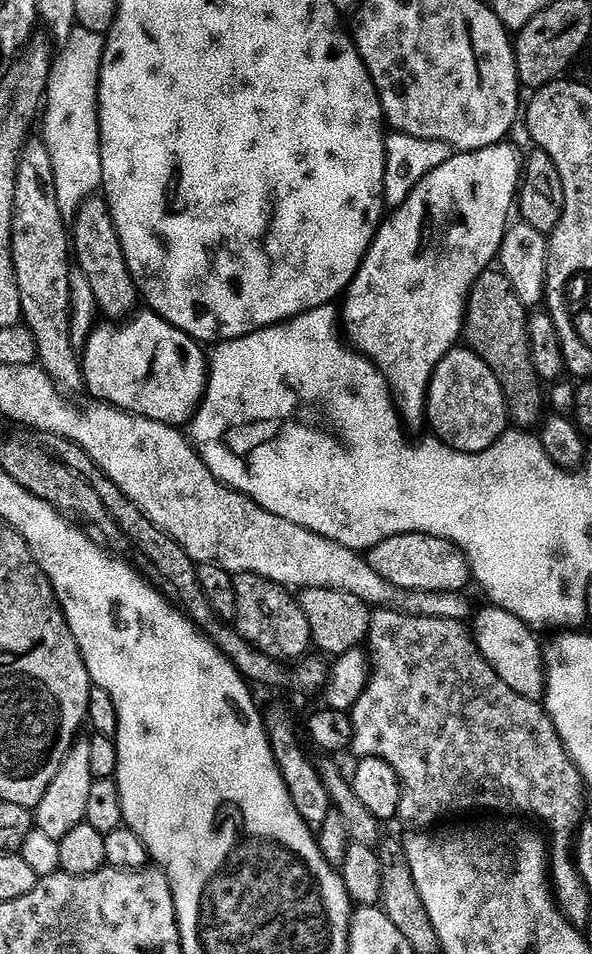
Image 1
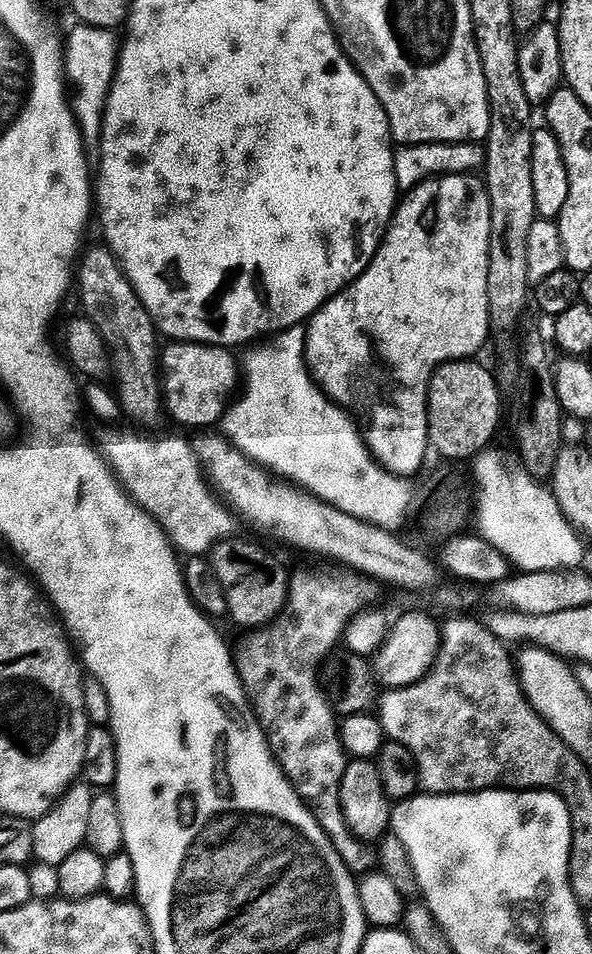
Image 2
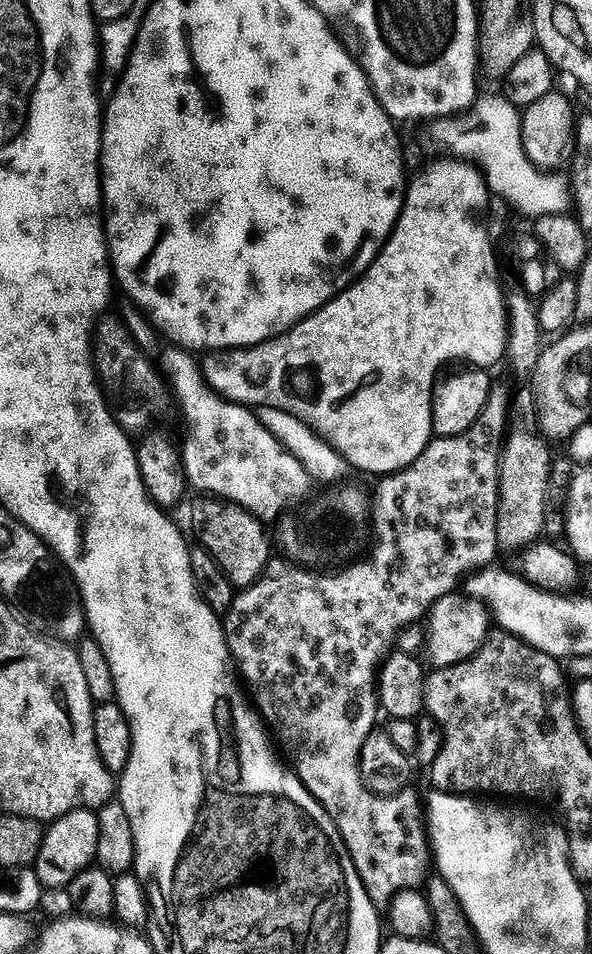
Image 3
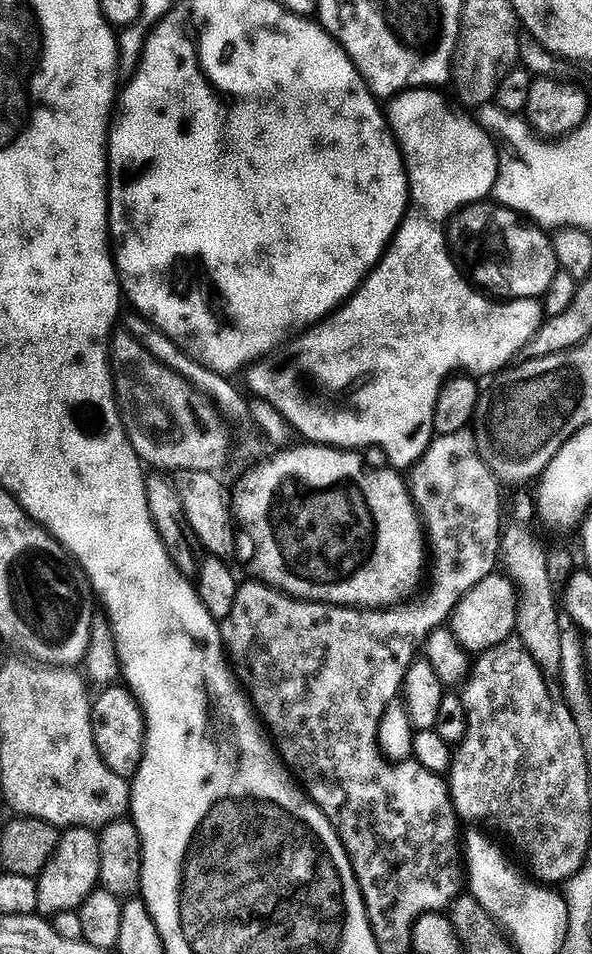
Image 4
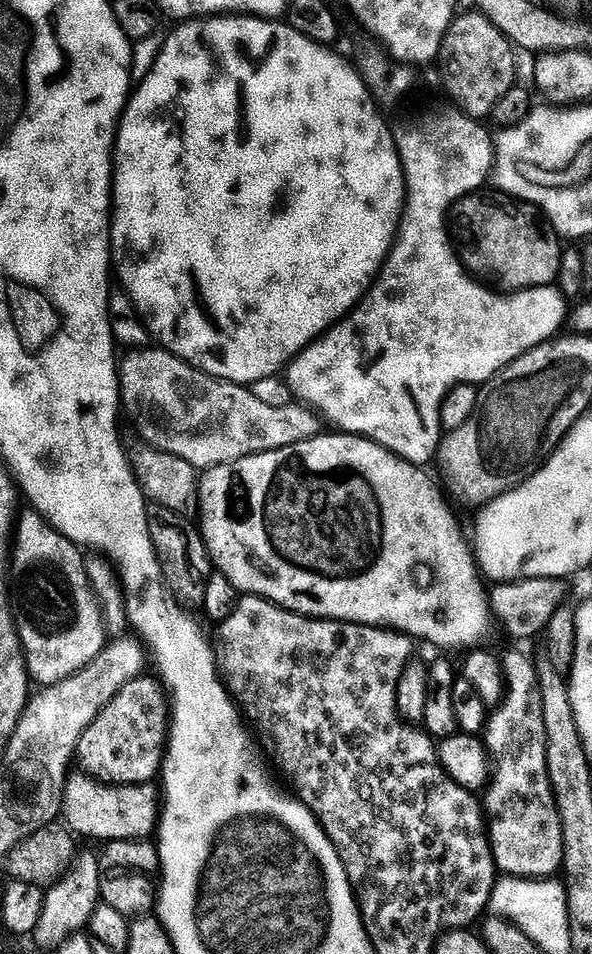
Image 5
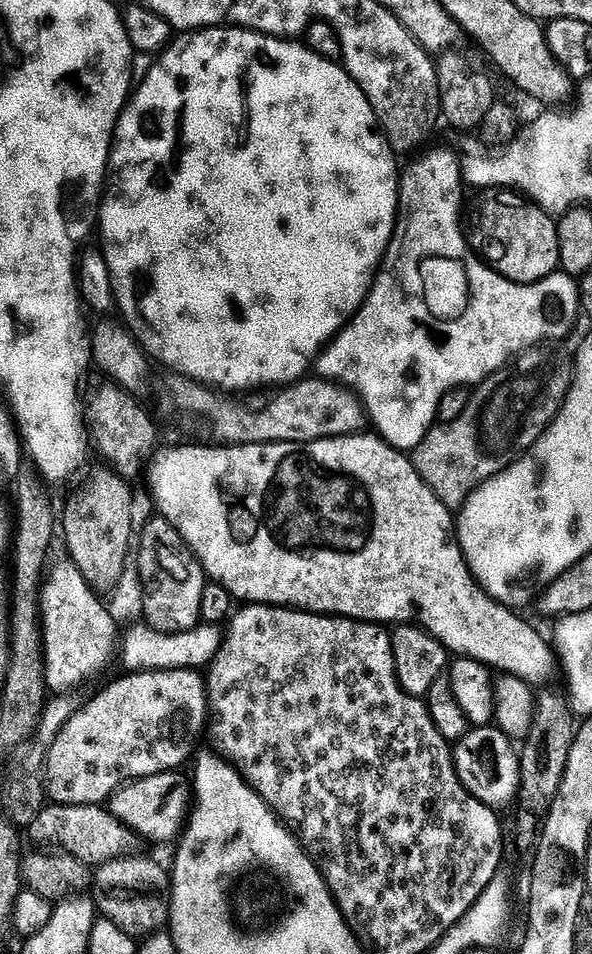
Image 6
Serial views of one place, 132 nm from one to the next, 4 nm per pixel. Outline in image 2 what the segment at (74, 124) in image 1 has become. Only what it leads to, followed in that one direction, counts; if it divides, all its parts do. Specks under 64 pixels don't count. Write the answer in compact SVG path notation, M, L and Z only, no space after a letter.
M76 26L64 45L64 70L66 84L70 89L70 103L76 121L80 123L80 133L84 136L84 146L88 150L100 147L100 135L104 129L104 111L108 105L108 95L116 77L116 63L120 60L121 45L117 33L110 28L86 28Z

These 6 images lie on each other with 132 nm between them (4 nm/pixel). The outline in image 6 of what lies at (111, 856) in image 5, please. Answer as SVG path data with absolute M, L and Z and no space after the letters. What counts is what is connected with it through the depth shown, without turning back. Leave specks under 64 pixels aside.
M119 856L95 869L90 885L90 895L96 911L103 919L114 922L118 930L137 938L147 938L169 927L172 915L172 878L167 867L163 868L148 856Z

